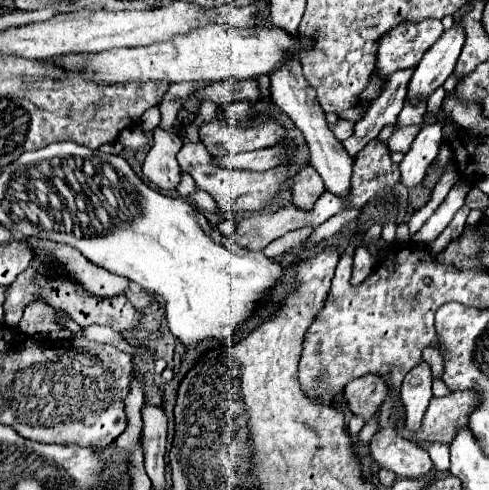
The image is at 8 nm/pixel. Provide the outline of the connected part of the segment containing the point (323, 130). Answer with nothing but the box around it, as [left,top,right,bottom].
[270,58,354,198]

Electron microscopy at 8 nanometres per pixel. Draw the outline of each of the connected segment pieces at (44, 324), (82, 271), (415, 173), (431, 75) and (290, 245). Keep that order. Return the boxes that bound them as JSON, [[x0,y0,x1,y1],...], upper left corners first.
[[18,302,64,336],[30,240,130,298],[400,124,442,188],[408,22,466,104],[264,228,312,258]]

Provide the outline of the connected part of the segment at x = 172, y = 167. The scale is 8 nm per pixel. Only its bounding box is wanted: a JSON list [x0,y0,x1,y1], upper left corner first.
[142,128,183,190]

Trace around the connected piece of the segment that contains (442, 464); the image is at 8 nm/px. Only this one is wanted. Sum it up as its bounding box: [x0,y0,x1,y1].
[422,444,450,472]

